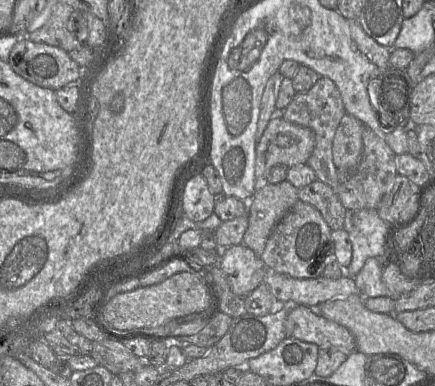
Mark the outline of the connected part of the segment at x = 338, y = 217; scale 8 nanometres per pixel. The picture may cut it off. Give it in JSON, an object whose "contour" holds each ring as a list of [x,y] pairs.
{"contour":[[[320,180],[298,188],[298,199],[320,211],[331,230],[344,227],[346,209],[342,205],[335,190]]]}

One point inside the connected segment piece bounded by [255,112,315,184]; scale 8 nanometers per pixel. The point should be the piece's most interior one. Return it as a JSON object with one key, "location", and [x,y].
{"location":[285,143]}

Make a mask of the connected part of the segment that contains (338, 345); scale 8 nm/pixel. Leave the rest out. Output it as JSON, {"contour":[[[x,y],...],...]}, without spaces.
{"contour":[[[290,305],[285,329],[286,337],[314,343],[319,348],[335,348],[347,356],[356,350],[355,338],[346,327],[305,305]]]}

